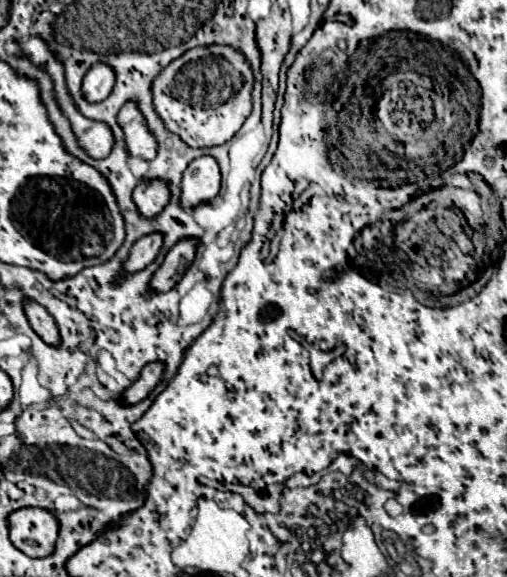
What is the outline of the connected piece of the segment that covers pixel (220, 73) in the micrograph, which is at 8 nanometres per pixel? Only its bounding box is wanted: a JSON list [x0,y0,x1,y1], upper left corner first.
[153,45,253,147]

